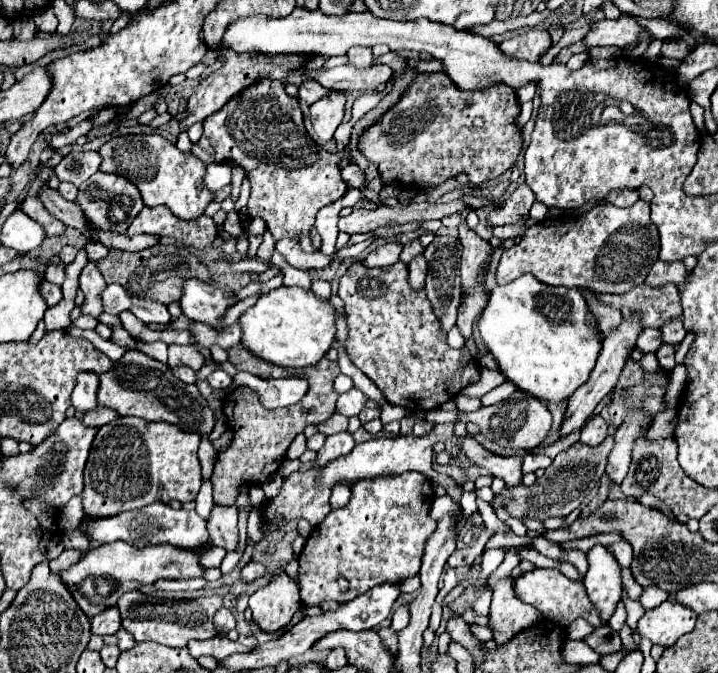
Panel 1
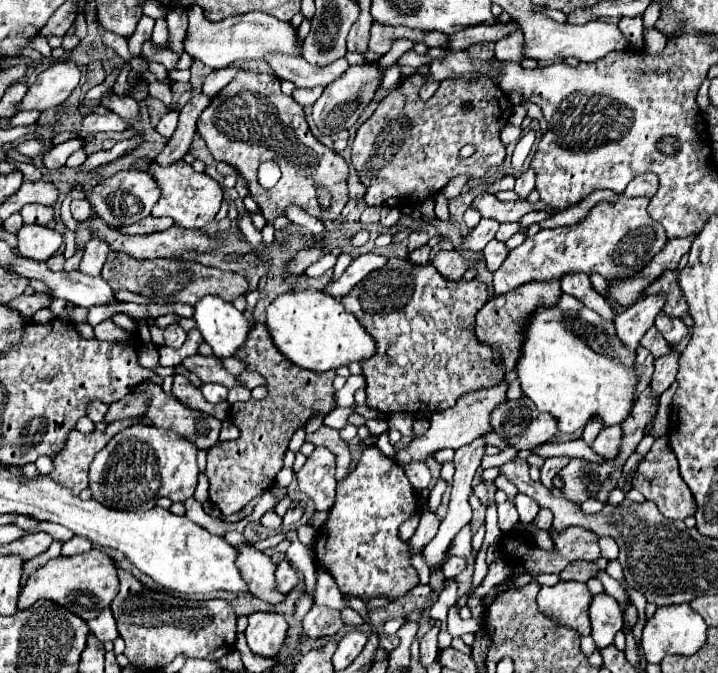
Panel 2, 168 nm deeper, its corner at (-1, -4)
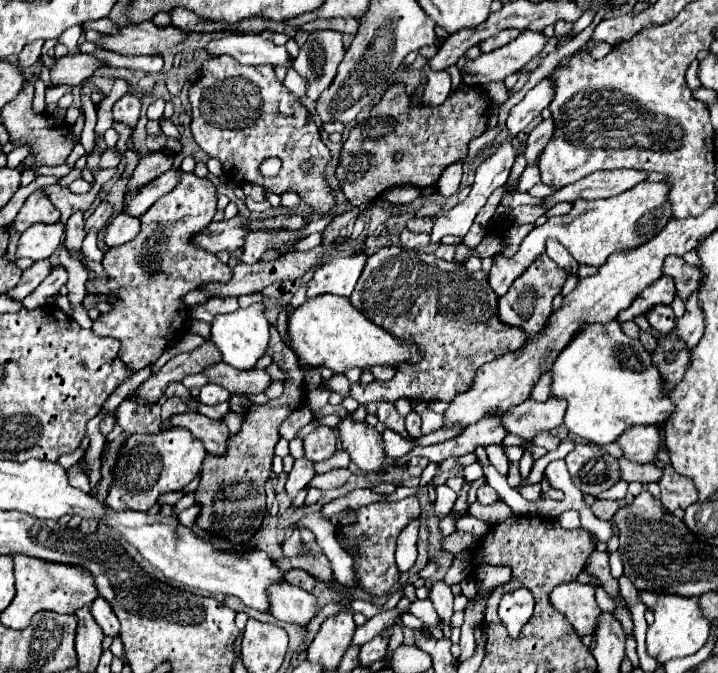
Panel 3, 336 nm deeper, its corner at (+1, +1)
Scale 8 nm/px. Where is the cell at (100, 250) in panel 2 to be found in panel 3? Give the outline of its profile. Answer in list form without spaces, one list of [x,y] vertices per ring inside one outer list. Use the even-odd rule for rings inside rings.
[[[100,202],[100,204],[96,206],[96,210],[92,212],[92,216],[86,220],[86,232],[88,232],[88,230],[100,232],[102,226],[106,226],[106,222],[110,220],[112,214],[114,214],[112,204],[108,204],[108,202]]]

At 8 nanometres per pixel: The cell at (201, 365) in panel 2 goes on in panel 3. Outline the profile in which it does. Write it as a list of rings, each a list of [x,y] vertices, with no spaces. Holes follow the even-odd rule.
[[[224,362],[210,366],[204,374],[210,382],[226,388],[230,394],[262,394],[274,382],[266,370],[256,368],[250,372],[238,372]]]

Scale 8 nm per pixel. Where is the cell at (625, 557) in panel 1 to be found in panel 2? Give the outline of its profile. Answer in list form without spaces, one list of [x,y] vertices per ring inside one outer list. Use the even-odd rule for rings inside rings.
[[[600,537],[598,545],[600,545],[600,557],[604,557],[608,561],[616,561],[618,559],[618,545],[616,545],[614,539]]]

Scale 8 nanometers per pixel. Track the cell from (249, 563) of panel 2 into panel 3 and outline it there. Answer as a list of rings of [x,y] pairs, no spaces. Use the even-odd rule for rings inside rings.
[[[278,584],[278,588],[270,588],[270,606],[274,618],[302,628],[306,628],[316,616],[316,596],[292,584]]]

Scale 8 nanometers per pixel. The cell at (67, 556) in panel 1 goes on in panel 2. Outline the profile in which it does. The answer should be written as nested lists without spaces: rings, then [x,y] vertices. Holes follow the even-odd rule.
[[[72,537],[70,541],[66,541],[62,545],[62,557],[72,557],[72,555],[80,555],[80,553],[86,553],[92,549],[92,543],[84,537]]]

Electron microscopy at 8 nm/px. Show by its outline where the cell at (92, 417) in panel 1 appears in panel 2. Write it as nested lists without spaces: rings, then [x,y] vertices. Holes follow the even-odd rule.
[[[128,395],[116,403],[110,405],[108,413],[104,415],[104,423],[116,423],[116,421],[124,421],[124,419],[132,419],[132,417],[140,417],[148,407],[148,399],[146,397],[134,397]]]

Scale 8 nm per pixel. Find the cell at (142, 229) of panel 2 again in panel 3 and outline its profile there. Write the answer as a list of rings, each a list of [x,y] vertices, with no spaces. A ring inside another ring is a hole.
[[[118,214],[116,218],[112,218],[112,222],[108,224],[108,228],[104,232],[104,244],[110,248],[126,244],[138,232],[140,232],[140,220],[138,218],[132,218],[128,214]]]

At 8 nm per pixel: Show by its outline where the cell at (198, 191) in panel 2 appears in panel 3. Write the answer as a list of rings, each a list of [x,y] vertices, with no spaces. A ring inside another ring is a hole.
[[[182,172],[182,180],[174,192],[162,196],[146,214],[140,216],[142,232],[134,240],[104,252],[104,272],[86,282],[88,294],[106,294],[118,298],[110,312],[102,312],[94,320],[92,330],[100,336],[112,336],[120,340],[122,346],[118,356],[126,368],[138,372],[146,366],[152,366],[168,348],[168,344],[182,334],[180,322],[186,322],[182,316],[188,312],[182,296],[208,282],[230,282],[232,270],[214,254],[196,250],[192,242],[192,238],[212,222],[214,214],[214,184],[208,178]]]

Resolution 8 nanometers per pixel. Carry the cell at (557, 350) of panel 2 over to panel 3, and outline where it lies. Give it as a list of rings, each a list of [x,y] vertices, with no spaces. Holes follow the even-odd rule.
[[[616,320],[602,326],[586,326],[582,332],[574,336],[574,340],[558,354],[554,366],[552,366],[552,396],[560,396],[568,400],[564,426],[598,446],[612,444],[632,426],[638,424],[664,424],[674,414],[674,402],[670,400],[670,392],[664,390],[664,380],[658,372],[658,368],[652,364],[650,354],[644,350],[642,342],[638,338],[628,338]]]

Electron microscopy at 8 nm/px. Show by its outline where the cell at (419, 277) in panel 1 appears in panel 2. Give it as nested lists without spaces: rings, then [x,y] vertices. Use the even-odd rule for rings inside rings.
[[[424,245],[424,247],[416,249],[416,251],[412,251],[410,253],[410,261],[414,265],[430,265],[430,247]]]

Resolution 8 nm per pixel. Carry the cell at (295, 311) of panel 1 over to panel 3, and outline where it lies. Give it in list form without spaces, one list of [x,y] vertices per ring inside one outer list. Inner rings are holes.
[[[326,294],[326,296],[316,296],[314,300],[306,300],[300,308],[290,312],[290,320],[288,320],[288,336],[292,340],[292,346],[296,348],[296,354],[302,358],[304,364],[308,366],[326,366],[336,374],[344,374],[348,368],[372,368],[372,366],[400,366],[402,362],[406,364],[416,364],[422,360],[422,354],[418,352],[418,346],[412,340],[400,340],[394,338],[390,332],[386,332],[384,328],[376,326],[374,322],[370,322],[366,316],[362,316],[348,298],[342,296],[334,296],[334,294]]]

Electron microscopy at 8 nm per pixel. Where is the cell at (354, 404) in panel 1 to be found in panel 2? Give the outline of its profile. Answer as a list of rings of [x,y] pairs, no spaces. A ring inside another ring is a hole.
[[[350,405],[350,407],[336,407],[332,413],[328,413],[328,417],[324,417],[324,425],[334,427],[334,429],[342,429],[342,427],[346,427],[346,423],[348,423],[348,419],[350,419],[350,415],[354,411],[356,411],[354,405]]]

